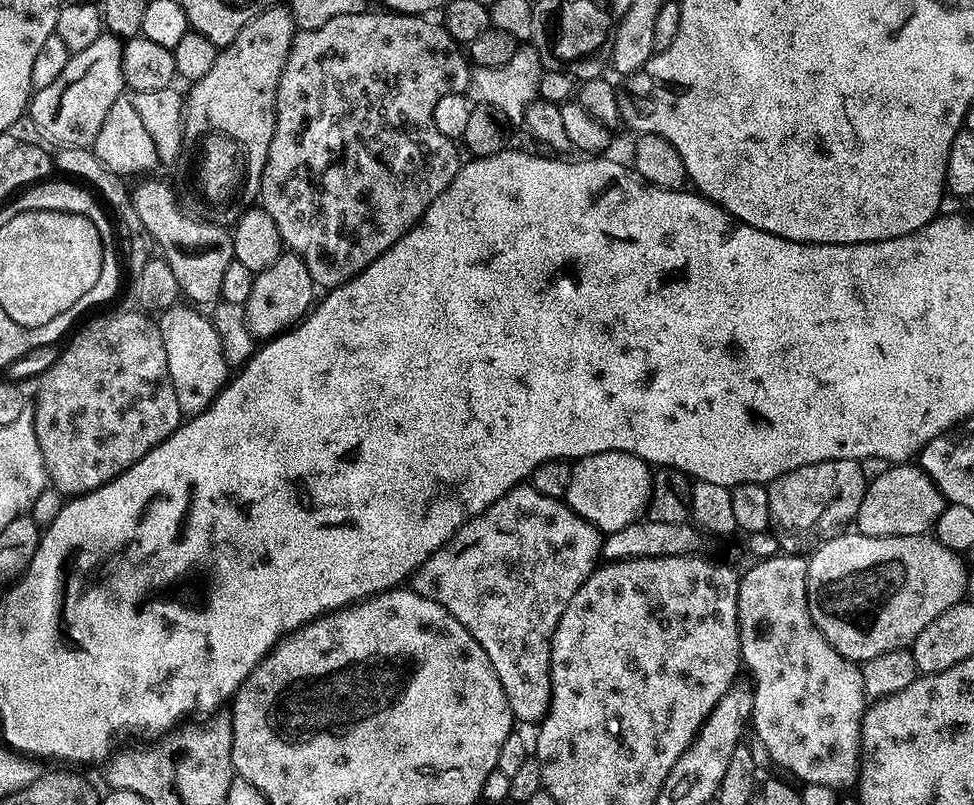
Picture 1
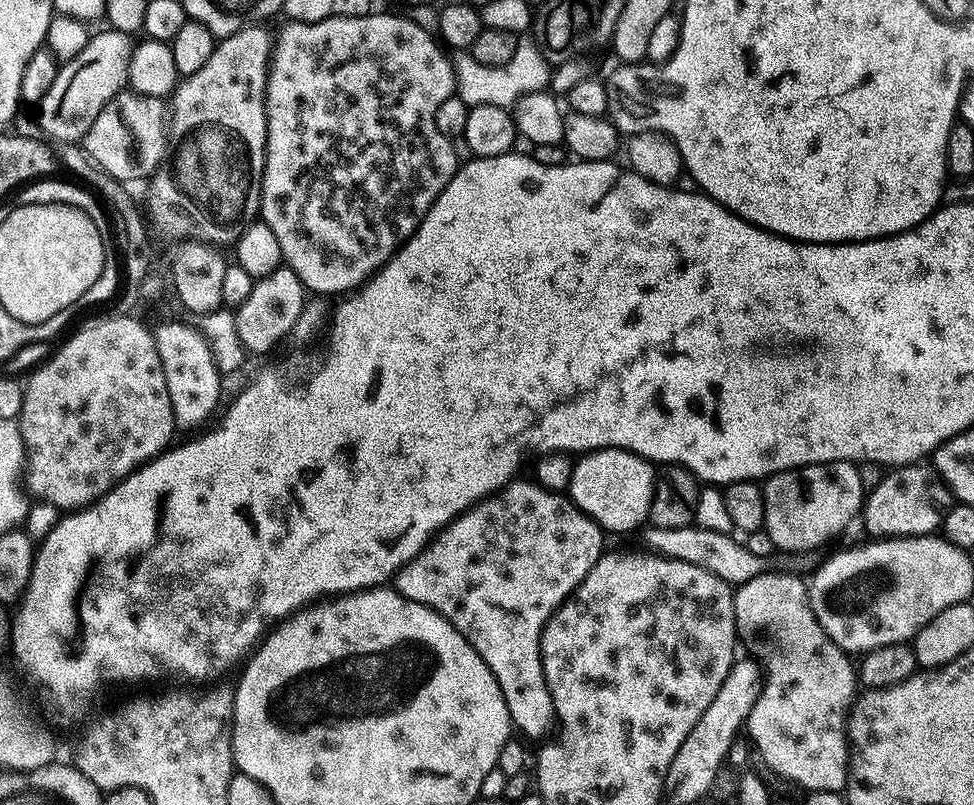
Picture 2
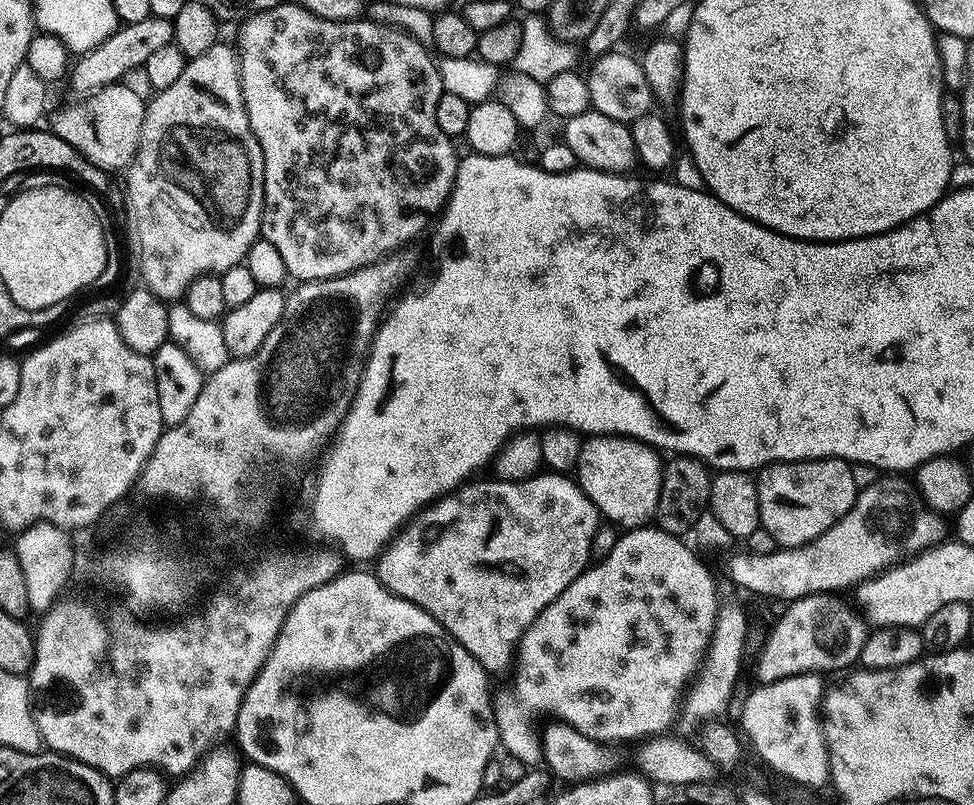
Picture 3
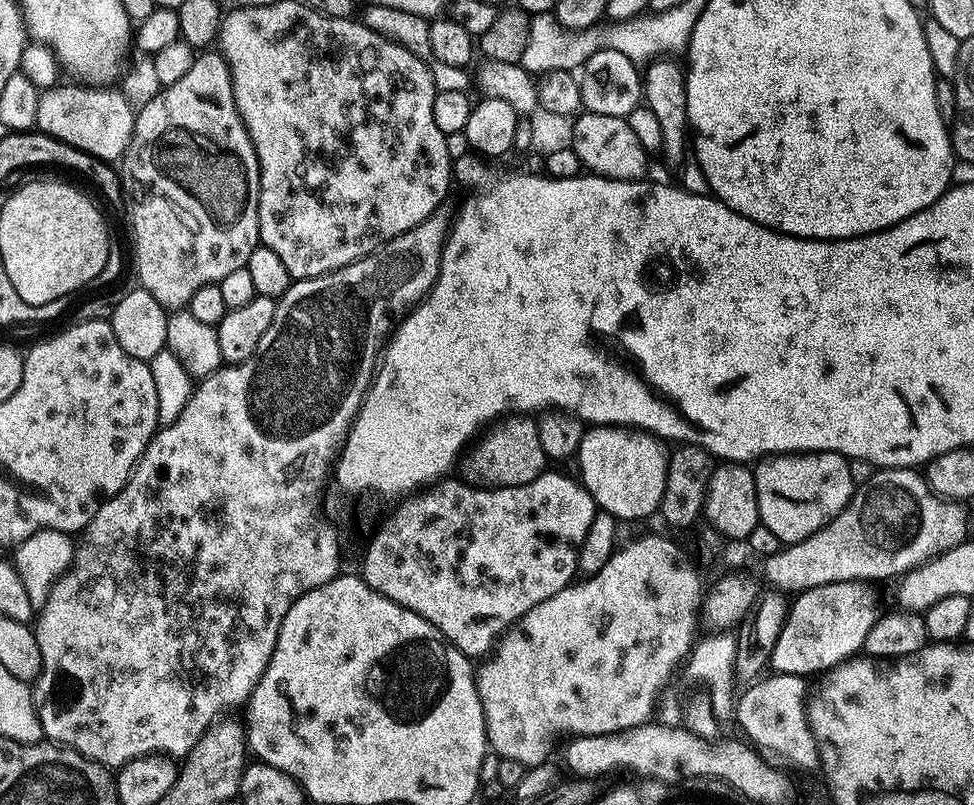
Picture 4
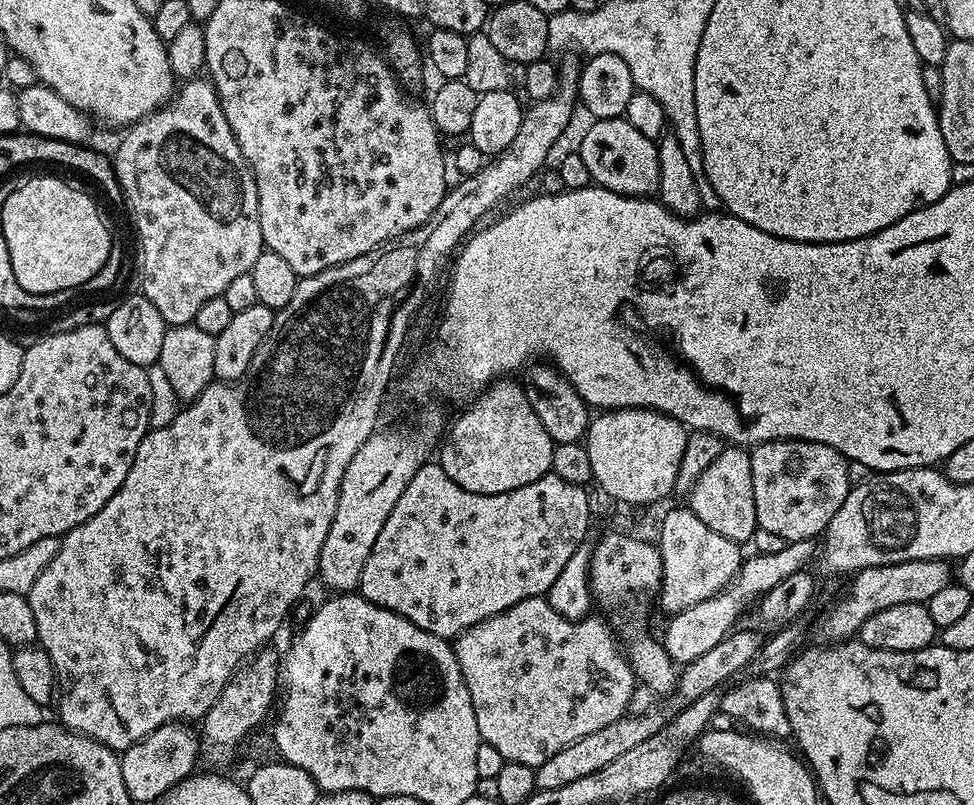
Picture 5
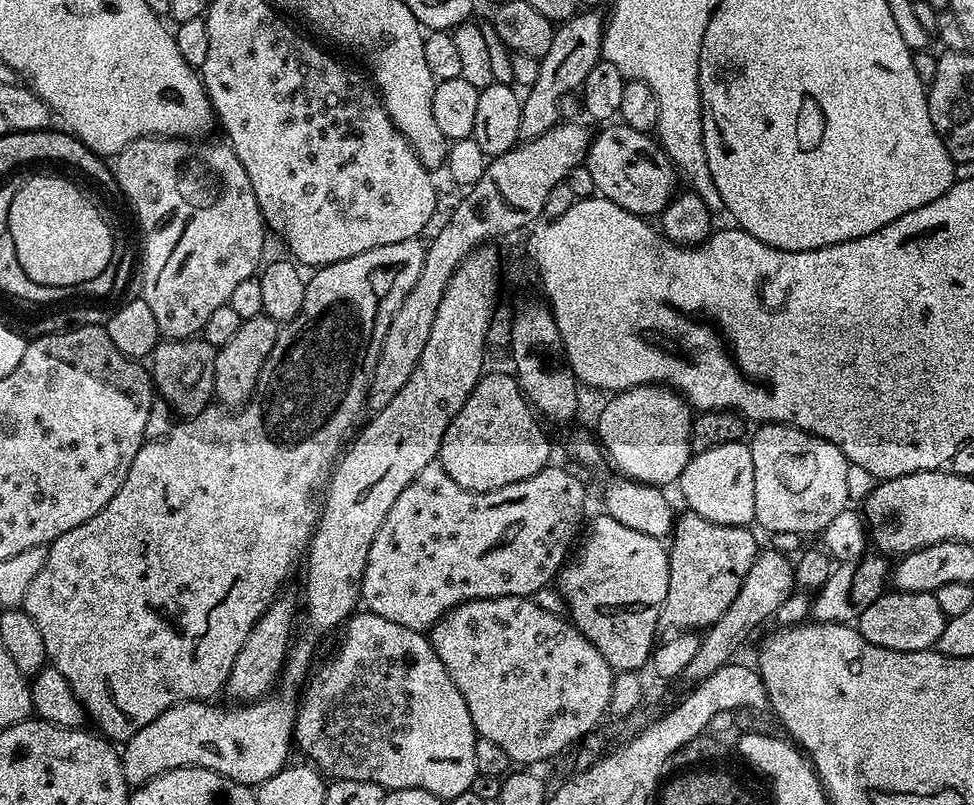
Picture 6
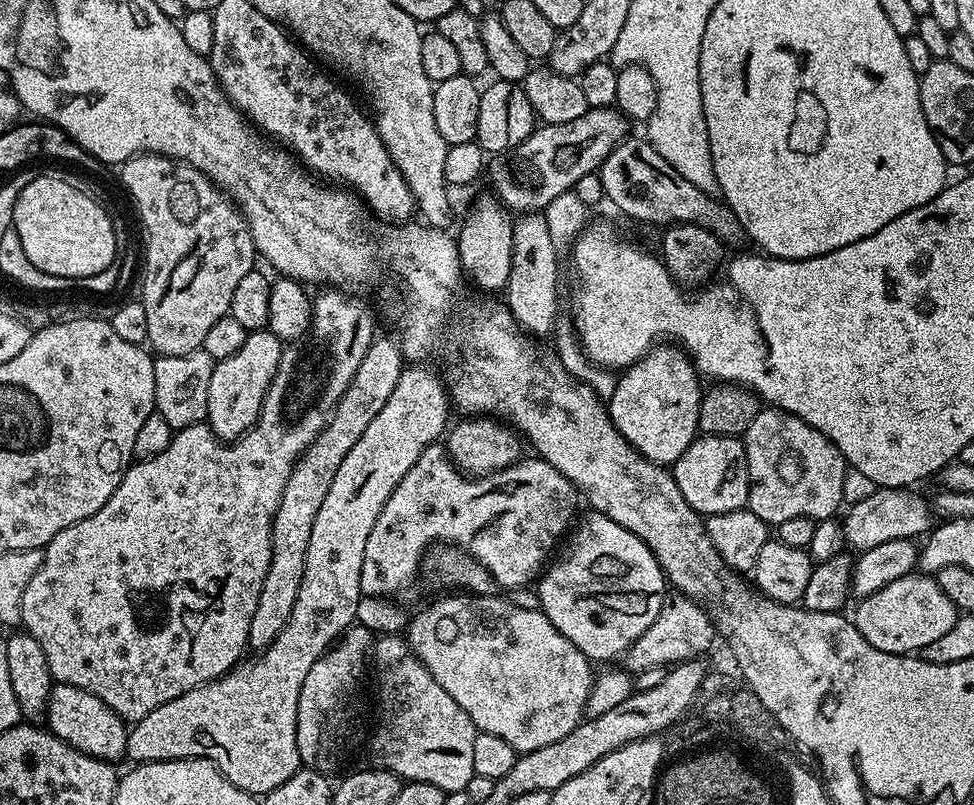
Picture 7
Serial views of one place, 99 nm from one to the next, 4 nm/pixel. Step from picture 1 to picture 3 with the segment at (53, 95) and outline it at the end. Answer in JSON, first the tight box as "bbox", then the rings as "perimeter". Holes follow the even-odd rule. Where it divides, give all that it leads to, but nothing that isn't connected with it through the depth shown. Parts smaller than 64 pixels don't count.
{"bbox":[66,16,173,98],"perimeter":[[[148,16],[146,22],[134,22],[117,27],[111,36],[106,37],[97,48],[91,48],[79,57],[80,60],[71,65],[70,75],[66,83],[72,87],[72,92],[77,98],[87,98],[93,92],[99,92],[107,84],[115,84],[125,79],[127,72],[143,69],[146,58],[162,46],[173,43],[172,21],[163,20],[157,16]]]}

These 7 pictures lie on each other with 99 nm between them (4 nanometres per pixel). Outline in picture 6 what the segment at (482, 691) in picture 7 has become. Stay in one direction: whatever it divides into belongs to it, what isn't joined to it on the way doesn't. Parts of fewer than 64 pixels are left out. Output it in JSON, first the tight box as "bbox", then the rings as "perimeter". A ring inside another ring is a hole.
{"bbox":[430,596,614,766],"perimeter":[[[503,596],[493,600],[468,600],[444,613],[441,620],[433,624],[430,629],[434,654],[438,654],[442,666],[446,666],[446,674],[450,674],[450,678],[454,678],[454,686],[458,686],[462,698],[466,698],[466,706],[470,710],[470,718],[474,722],[477,733],[481,737],[489,739],[490,742],[494,742],[495,746],[500,746],[505,754],[512,752],[509,758],[511,763],[516,766],[528,766],[528,752],[552,752],[556,757],[559,757],[561,754],[556,751],[556,748],[559,748],[564,754],[569,751],[569,747],[575,740],[577,742],[583,741],[595,729],[592,727],[600,719],[605,719],[614,675],[611,666],[606,662],[606,658],[602,658],[602,654],[598,654],[596,647],[576,629],[575,624],[569,622],[563,615],[560,617],[555,616],[552,612],[547,612],[542,605],[535,604],[536,602],[535,599],[527,596]]]}

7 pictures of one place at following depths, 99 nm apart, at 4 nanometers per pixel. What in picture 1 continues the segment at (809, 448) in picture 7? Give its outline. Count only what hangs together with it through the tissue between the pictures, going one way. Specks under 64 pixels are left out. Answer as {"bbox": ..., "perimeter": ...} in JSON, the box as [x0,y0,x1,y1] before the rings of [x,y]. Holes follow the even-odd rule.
{"bbox":[767,460,866,554],"perimeter":[[[827,460],[814,462],[806,466],[798,466],[798,470],[790,470],[767,485],[770,494],[770,528],[776,533],[781,549],[788,554],[808,554],[820,547],[830,538],[840,535],[855,521],[858,506],[862,506],[866,481],[860,461]]]}

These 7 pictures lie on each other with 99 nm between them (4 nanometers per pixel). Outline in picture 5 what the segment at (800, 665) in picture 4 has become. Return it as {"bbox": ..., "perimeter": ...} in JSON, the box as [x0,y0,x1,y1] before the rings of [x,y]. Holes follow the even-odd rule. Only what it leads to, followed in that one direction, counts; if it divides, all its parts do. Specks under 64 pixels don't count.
{"bbox":[816,560,954,642],"perimeter":[[[915,560],[914,562],[894,562],[890,566],[870,566],[869,568],[863,568],[861,572],[855,573],[851,577],[852,585],[845,590],[844,596],[840,596],[832,605],[829,606],[828,612],[824,612],[816,620],[816,636],[817,641],[820,642],[843,642],[846,640],[851,640],[857,635],[862,626],[862,622],[866,622],[866,618],[870,618],[870,614],[878,614],[878,610],[887,610],[890,606],[902,606],[902,602],[914,602],[915,604],[927,604],[928,599],[934,595],[935,592],[941,591],[942,586],[953,583],[954,580],[954,568],[951,563],[947,560]]]}

